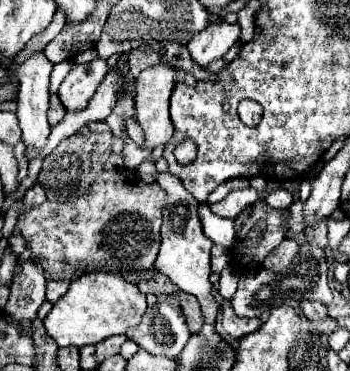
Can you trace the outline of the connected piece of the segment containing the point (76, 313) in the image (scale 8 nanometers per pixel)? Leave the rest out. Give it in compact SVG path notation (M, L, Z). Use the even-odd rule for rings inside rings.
M105 271L85 273L71 281L69 291L53 305L49 315L43 319L43 325L47 335L53 337L59 347L95 345L105 337L125 333L131 325L137 325L145 307L145 295L137 285L127 283L123 277Z

